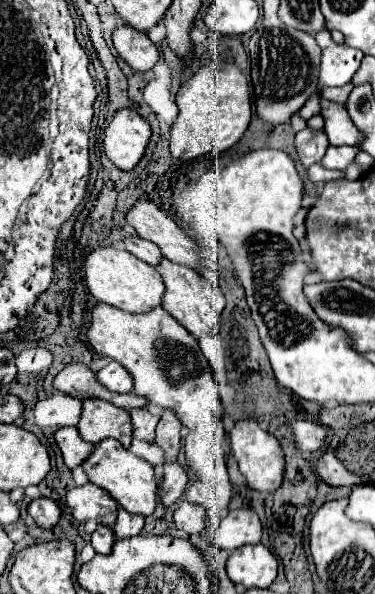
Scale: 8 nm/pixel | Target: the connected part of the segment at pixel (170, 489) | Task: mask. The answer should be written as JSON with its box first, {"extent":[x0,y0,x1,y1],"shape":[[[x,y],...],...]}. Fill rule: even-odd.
{"extent":[160,462,188,508],"shape":[[[166,462],[164,464],[164,480],[162,480],[164,494],[160,496],[160,502],[164,504],[164,508],[168,508],[170,504],[174,504],[180,498],[186,484],[188,484],[188,476],[186,476],[184,468],[178,462],[174,462],[174,464]]]}

